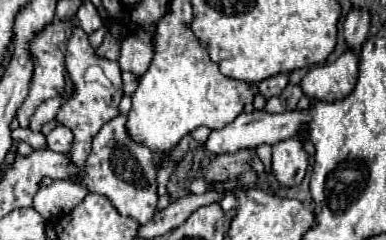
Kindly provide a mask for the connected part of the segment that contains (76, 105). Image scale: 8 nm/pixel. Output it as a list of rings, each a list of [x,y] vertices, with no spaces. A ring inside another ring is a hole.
[[[75,26],[71,38],[67,40],[67,52],[65,52],[65,68],[75,84],[73,96],[65,106],[61,106],[57,120],[73,130],[73,150],[69,152],[71,160],[77,162],[77,166],[85,164],[85,158],[89,156],[91,150],[91,140],[93,136],[101,130],[105,122],[115,118],[119,114],[117,106],[123,96],[121,90],[121,68],[117,62],[105,62],[105,58],[97,58],[93,54],[93,46],[87,40],[87,34]]]

